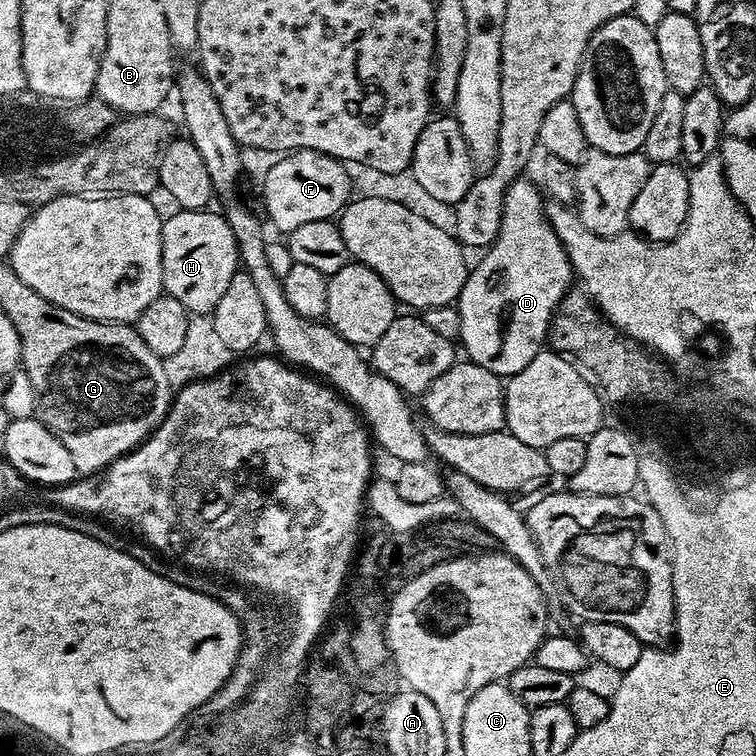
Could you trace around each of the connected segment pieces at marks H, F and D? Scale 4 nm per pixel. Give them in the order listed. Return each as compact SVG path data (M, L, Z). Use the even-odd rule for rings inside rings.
M176 210L172 217L164 220L162 230L162 270L164 271L163 291L169 296L178 298L182 306L193 317L207 317L218 306L222 294L226 294L226 286L230 286L230 278L238 271L236 255L236 239L230 230L228 221L219 211L213 210Z
M302 148L281 155L268 168L264 176L264 212L267 223L287 234L302 226L302 222L332 220L344 211L344 205L353 195L350 178L343 163L321 152Z
M528 178L518 179L509 186L498 238L481 256L484 257L481 258L480 265L477 268L475 265L469 271L468 281L460 291L458 309L461 330L458 340L462 348L464 343L464 348L468 351L467 359L471 363L490 370L496 376L507 378L518 374L518 370L526 370L526 366L530 366L533 358L545 347L552 317L574 284L574 269L563 242L546 215L545 197L541 189L535 183L532 185Z

